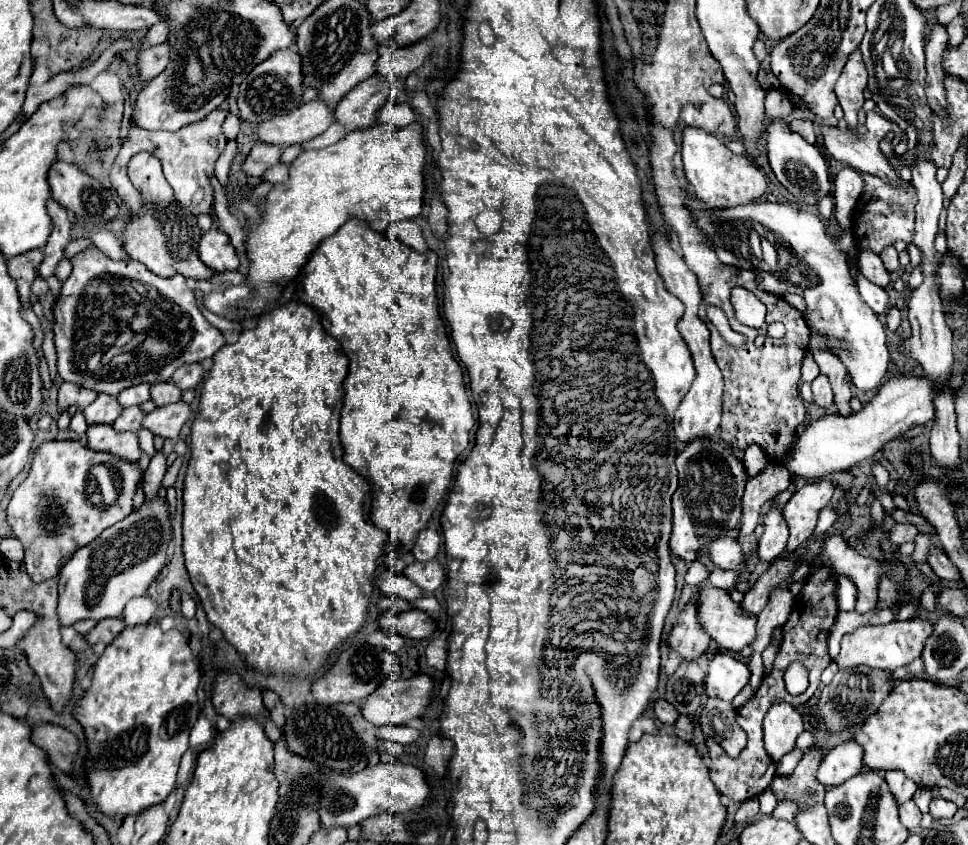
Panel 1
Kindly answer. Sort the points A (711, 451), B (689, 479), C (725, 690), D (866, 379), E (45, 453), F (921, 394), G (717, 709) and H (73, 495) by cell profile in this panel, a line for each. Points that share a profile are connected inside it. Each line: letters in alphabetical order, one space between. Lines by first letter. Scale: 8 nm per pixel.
A B
C
D
E H
F
G

